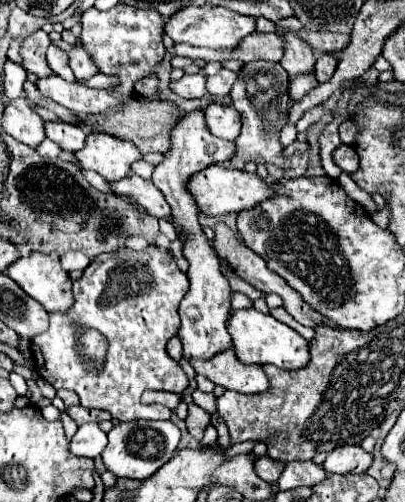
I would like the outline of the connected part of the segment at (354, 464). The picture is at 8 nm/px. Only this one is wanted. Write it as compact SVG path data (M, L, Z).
M343 444L327 454L323 468L329 474L359 474L359 472L367 472L371 462L373 462L371 454L365 452L361 446Z

